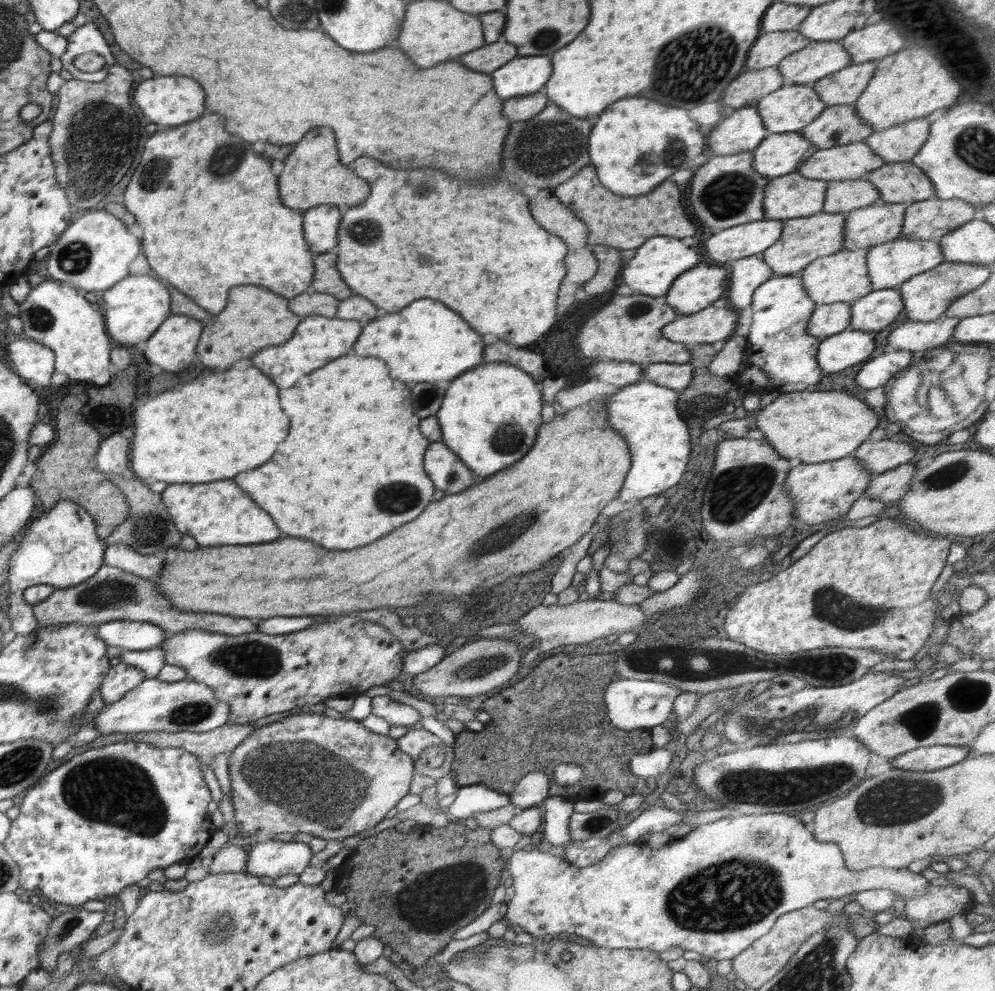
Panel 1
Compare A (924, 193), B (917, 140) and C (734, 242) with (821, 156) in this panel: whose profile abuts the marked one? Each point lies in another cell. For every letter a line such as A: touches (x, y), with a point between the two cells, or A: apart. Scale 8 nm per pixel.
A: touches (873, 169)
B: touches (874, 151)
C: apart

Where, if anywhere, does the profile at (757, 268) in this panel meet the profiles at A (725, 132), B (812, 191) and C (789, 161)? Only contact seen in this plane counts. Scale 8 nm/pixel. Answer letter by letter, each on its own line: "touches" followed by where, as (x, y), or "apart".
A: apart
B: apart
C: apart

